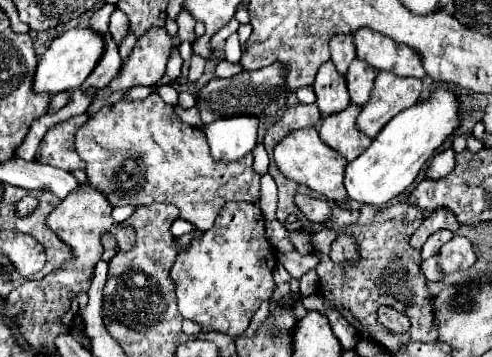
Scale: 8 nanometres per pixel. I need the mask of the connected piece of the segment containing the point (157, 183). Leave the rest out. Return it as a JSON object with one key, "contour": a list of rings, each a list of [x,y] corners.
{"contour":[[[158,93],[148,95],[144,101],[120,99],[110,107],[102,107],[76,131],[76,153],[86,163],[86,175],[90,187],[98,189],[110,205],[152,205],[152,203],[172,203],[178,207],[180,217],[190,221],[196,229],[208,231],[214,225],[216,213],[228,201],[256,203],[260,197],[260,175],[254,171],[252,153],[234,163],[212,161],[208,153],[208,143],[200,127],[180,121],[172,107],[160,99]]]}

